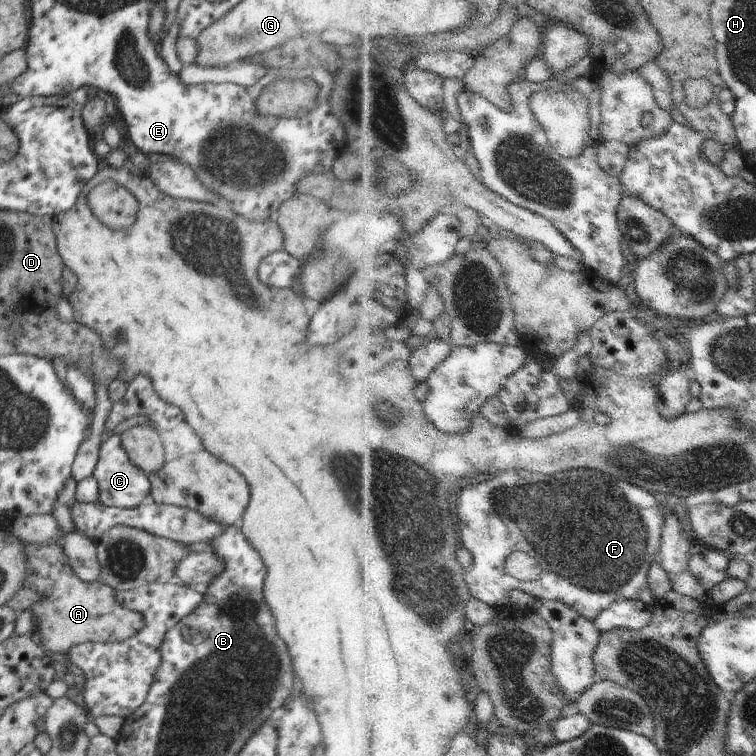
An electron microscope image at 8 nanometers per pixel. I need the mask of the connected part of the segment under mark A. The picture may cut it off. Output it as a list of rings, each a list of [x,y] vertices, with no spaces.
[[[25,544],[27,577],[24,587],[37,590],[43,598],[30,609],[33,611],[33,634],[43,649],[67,655],[73,646],[91,643],[124,642],[145,625],[142,613],[120,605],[114,599],[114,589],[102,580],[84,582],[77,577],[65,558],[62,547]]]

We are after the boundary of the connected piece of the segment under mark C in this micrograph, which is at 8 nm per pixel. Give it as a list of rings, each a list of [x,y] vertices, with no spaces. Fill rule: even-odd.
[[[118,433],[110,434],[100,445],[98,462],[93,477],[99,484],[99,502],[109,507],[123,509],[137,507],[149,500],[151,482],[147,474],[134,466],[121,445],[121,436]]]

